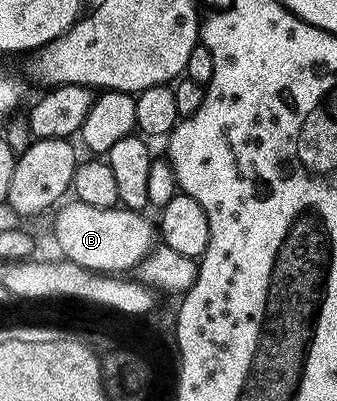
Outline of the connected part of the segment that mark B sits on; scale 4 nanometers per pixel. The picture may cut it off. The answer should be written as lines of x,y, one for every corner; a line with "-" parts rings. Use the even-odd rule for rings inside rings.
78,199
68,203
61,203
55,209
56,221
52,224
63,259
101,274
124,274
127,268
135,269
148,259
153,251
152,243
157,243
158,232
144,212
134,212
123,206
95,208

